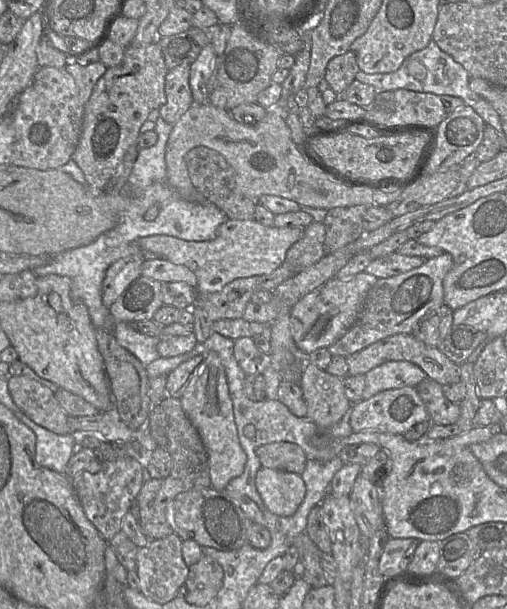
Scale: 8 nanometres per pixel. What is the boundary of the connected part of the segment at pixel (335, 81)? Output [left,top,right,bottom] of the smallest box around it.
[324,50,360,95]

